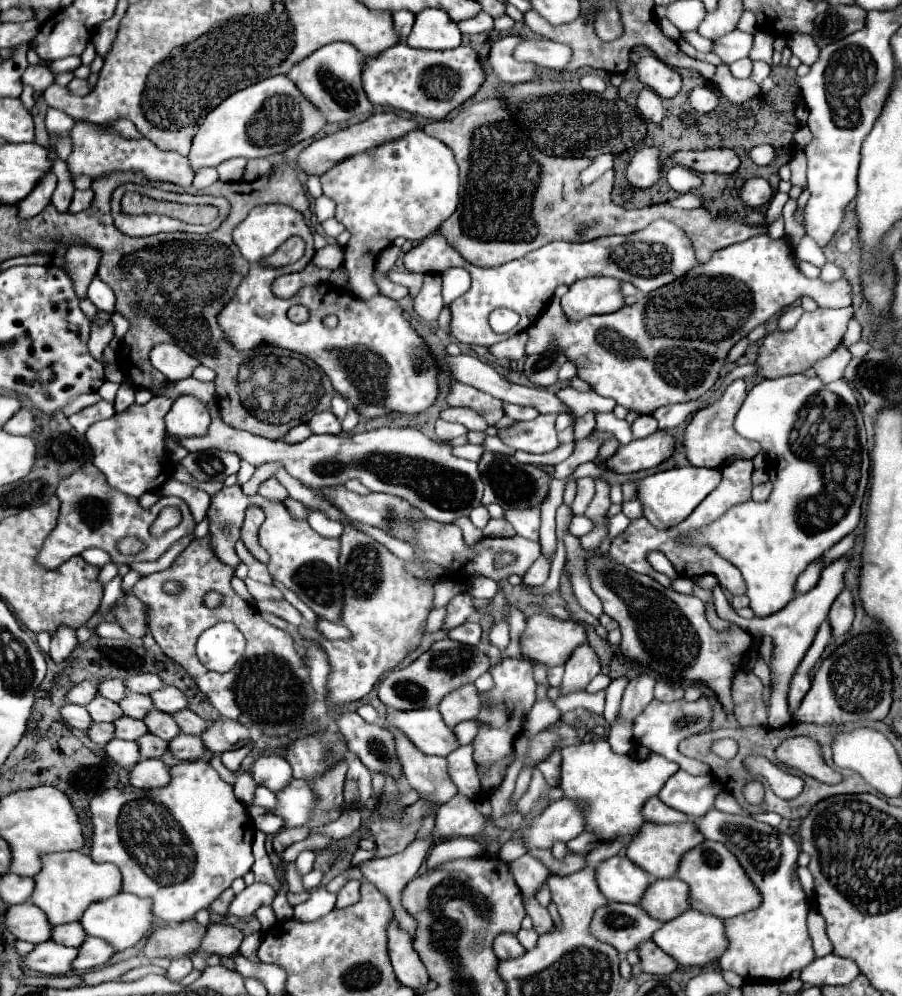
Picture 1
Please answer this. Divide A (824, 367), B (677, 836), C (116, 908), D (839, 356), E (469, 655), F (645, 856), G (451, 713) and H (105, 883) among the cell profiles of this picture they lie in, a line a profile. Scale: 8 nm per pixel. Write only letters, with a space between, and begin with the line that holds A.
A D
B F
C
E
G
H

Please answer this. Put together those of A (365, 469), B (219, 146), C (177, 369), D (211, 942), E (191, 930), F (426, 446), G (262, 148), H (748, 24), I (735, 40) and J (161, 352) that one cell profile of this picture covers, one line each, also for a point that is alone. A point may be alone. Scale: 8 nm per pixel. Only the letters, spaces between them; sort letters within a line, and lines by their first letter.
A F
B G
C J
D
E
H
I

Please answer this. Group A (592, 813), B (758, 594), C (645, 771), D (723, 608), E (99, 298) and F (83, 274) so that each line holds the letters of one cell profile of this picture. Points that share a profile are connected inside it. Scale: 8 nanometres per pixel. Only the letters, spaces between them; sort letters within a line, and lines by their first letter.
A C
B
D
E
F

